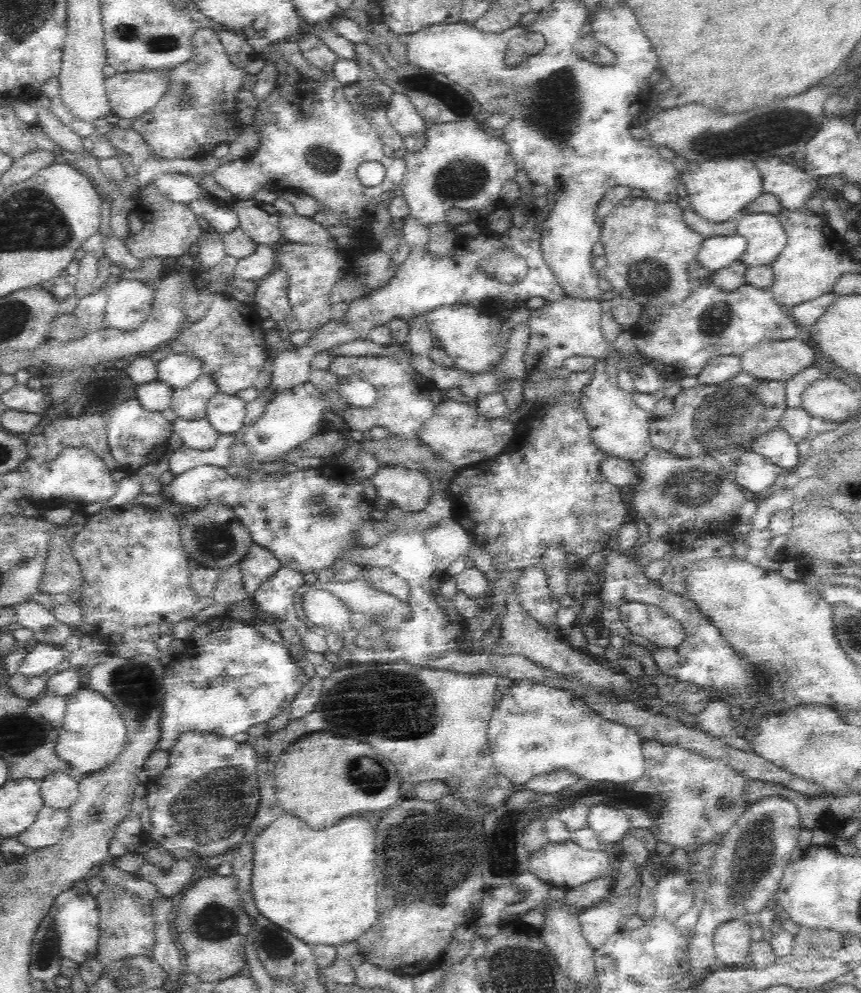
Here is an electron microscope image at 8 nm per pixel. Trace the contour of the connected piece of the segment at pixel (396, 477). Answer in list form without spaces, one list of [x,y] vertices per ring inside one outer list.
[[[380,466],[370,478],[377,498],[396,504],[403,512],[422,510],[433,494],[432,480],[422,471],[400,466]]]

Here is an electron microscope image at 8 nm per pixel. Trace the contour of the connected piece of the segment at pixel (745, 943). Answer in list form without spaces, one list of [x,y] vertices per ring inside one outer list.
[[[743,919],[722,922],[713,935],[715,959],[719,966],[741,967],[749,957],[752,942],[751,928]]]

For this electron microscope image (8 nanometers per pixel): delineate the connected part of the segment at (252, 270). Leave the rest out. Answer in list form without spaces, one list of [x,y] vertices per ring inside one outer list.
[[[257,245],[250,256],[236,262],[234,277],[257,283],[273,272],[276,266],[276,254],[270,245]]]

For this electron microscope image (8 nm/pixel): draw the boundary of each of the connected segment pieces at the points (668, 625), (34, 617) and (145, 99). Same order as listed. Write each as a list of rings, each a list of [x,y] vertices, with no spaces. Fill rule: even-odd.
[[[624,602],[619,615],[632,634],[648,639],[656,647],[674,648],[684,642],[686,633],[681,623],[658,606]]]
[[[32,600],[21,603],[16,606],[16,624],[20,627],[26,627],[33,630],[38,637],[46,637],[53,632],[53,626],[57,620],[52,611],[46,610],[42,604],[38,604]]]
[[[168,69],[121,72],[105,78],[112,114],[134,120],[150,112],[168,88]]]

